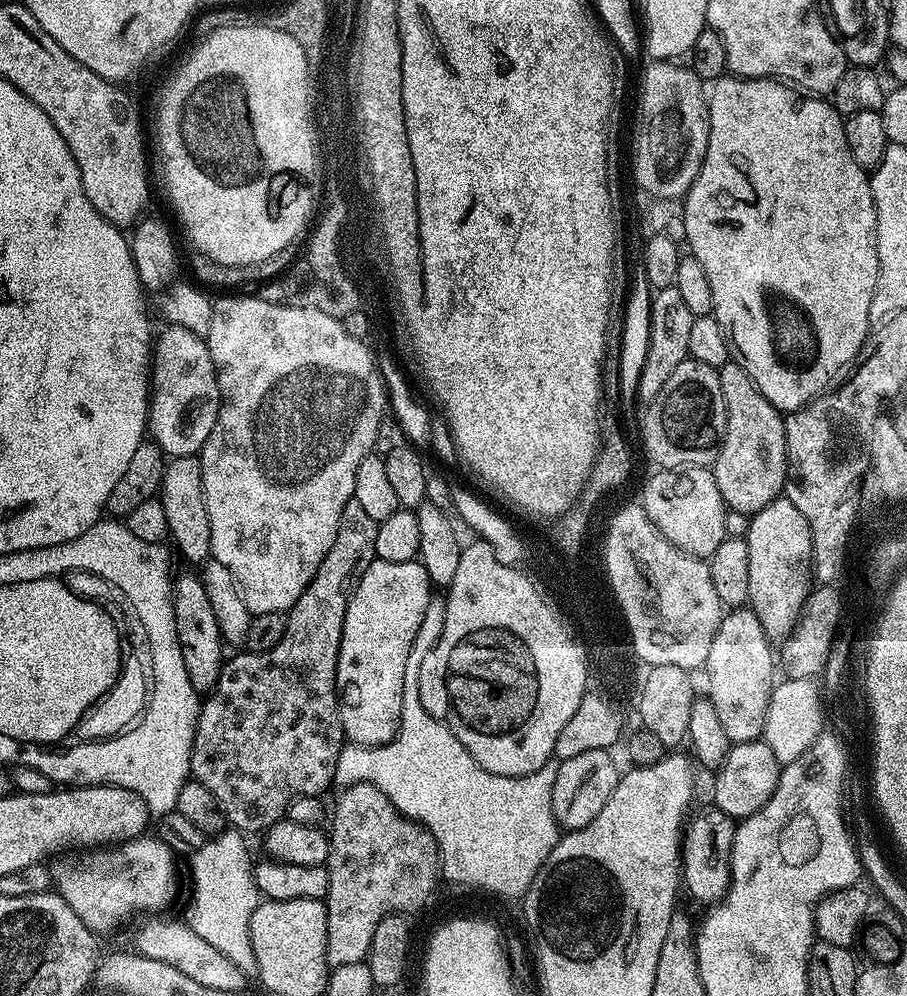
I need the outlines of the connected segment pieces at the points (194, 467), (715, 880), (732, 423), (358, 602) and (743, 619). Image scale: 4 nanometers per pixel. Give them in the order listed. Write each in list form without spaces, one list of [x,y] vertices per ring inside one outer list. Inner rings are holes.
[[[199,455],[174,456],[165,463],[158,498],[162,502],[162,510],[166,510],[166,526],[171,543],[176,543],[177,550],[190,563],[200,564],[204,559],[207,561],[212,555],[210,514],[206,514]]]
[[[709,806],[704,808],[696,817],[689,819],[686,831],[682,836],[682,884],[694,899],[700,904],[715,906],[724,899],[728,887],[732,882],[732,839],[736,833],[736,824],[733,817],[724,813],[721,808]]]
[[[729,362],[723,364],[718,371],[720,373],[722,394],[726,402],[726,430],[724,431],[724,440],[720,443],[720,453],[717,454],[716,463],[711,465],[710,471],[714,482],[718,486],[718,494],[722,494],[722,498],[724,499],[725,509],[751,518],[755,516],[757,512],[761,512],[766,506],[770,506],[770,502],[781,499],[784,491],[784,481],[788,479],[788,451],[786,450],[786,434],[784,433],[784,416],[760,393],[760,387],[752,381],[750,374],[746,374],[743,364],[739,362]]]
[[[376,559],[362,574],[358,586],[346,606],[342,638],[336,667],[336,701],[340,703],[340,717],[345,737],[361,748],[378,748],[395,738],[400,731],[404,689],[408,678],[410,646],[418,634],[422,614],[426,614],[428,600],[434,594],[434,584],[419,559],[410,562],[386,562]]]
[[[751,607],[734,608],[721,615],[714,642],[710,642],[706,665],[706,698],[714,706],[722,727],[726,729],[726,738],[730,738],[733,744],[763,737],[766,710],[770,706],[770,694],[774,687],[771,647],[773,645],[762,630],[762,624],[752,613]]]

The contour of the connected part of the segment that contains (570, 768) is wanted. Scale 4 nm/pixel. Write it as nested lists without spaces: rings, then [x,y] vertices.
[[[607,748],[587,750],[584,754],[560,761],[552,791],[552,813],[561,829],[584,828],[598,818],[598,813],[602,811],[602,806],[606,806],[610,794],[614,794],[622,775],[621,769],[616,769],[612,761],[612,754]]]

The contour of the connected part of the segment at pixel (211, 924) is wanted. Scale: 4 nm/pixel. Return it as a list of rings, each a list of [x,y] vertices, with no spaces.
[[[225,830],[191,853],[196,893],[192,896],[192,909],[188,912],[186,923],[195,934],[226,954],[240,970],[252,974],[256,970],[256,959],[254,946],[250,946],[250,918],[262,903],[262,897],[256,885],[254,859],[248,853],[248,844],[244,840],[247,840],[245,833]]]

